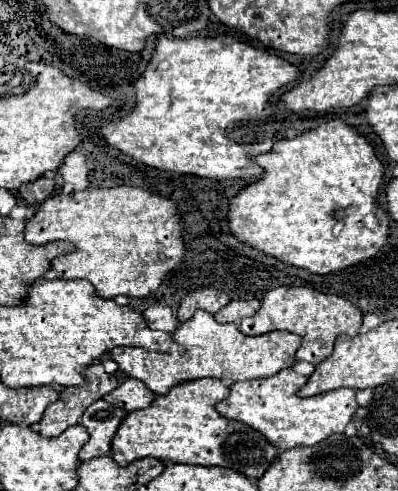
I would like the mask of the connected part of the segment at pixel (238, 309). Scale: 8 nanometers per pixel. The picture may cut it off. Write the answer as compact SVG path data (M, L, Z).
M232 300L228 306L224 306L224 310L216 312L214 318L222 324L226 322L234 322L238 324L242 318L248 318L248 316L254 316L256 310L248 304L248 302L242 302L242 300Z

